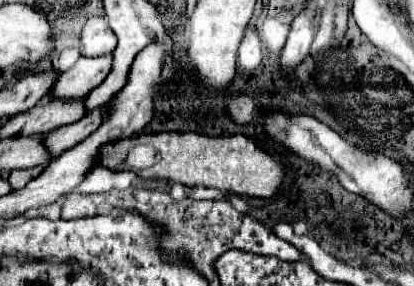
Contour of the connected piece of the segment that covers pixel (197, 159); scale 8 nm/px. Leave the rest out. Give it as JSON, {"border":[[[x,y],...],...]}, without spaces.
{"border":[[[149,133],[149,135],[135,135],[129,139],[121,139],[121,141],[101,147],[99,165],[111,171],[121,169],[123,157],[129,145],[139,145],[139,143],[151,143],[159,153],[159,161],[153,165],[153,169],[137,173],[143,179],[179,181],[187,187],[205,185],[205,187],[223,189],[223,191],[231,191],[237,195],[249,195],[249,197],[271,197],[273,193],[277,193],[283,181],[283,173],[285,173],[279,161],[275,161],[271,155],[261,151],[245,135],[207,137],[199,133]]]}

